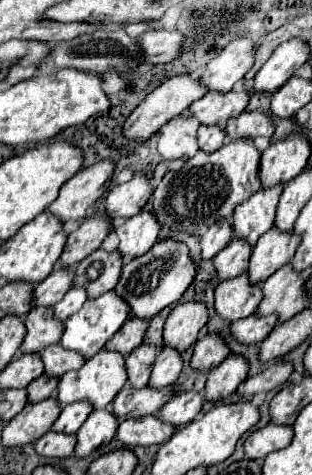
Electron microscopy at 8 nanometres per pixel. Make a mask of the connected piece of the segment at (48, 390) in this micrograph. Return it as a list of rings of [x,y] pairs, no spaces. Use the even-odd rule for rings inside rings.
[[[43,373],[41,377],[37,377],[37,379],[27,387],[27,391],[29,391],[29,403],[39,403],[39,401],[47,399],[49,395],[53,395],[55,389],[57,389],[57,383],[59,383],[57,377],[49,377],[49,375],[45,375],[45,373]]]

